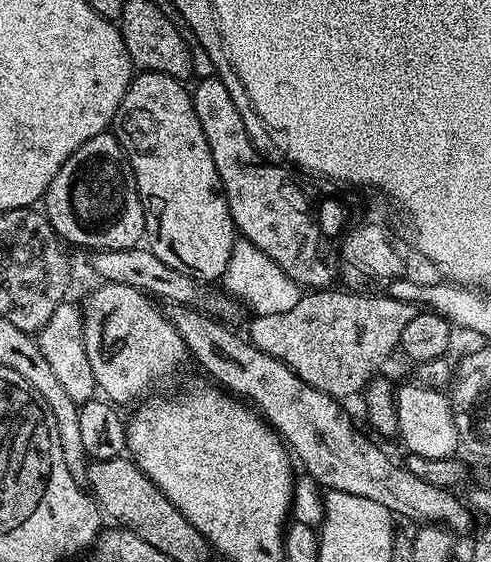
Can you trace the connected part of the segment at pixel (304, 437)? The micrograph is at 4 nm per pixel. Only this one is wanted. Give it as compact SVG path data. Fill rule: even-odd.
M169 304L166 309L168 321L182 335L187 352L209 373L211 380L222 389L229 391L251 405L277 433L280 434L285 446L294 454L295 460L304 464L303 472L312 477L317 486L328 491L346 491L350 495L362 495L362 499L374 499L374 503L382 503L397 518L405 517L408 521L423 523L425 525L443 525L453 534L464 533L472 525L474 513L453 490L434 487L418 475L410 475L403 464L391 461L374 442L368 437L363 437L352 426L350 418L344 414L344 409L339 400L322 391L318 387L310 387L292 369L286 367L274 355L262 351L248 340L247 336L235 333L224 326L225 322L207 315L198 313L192 305Z

